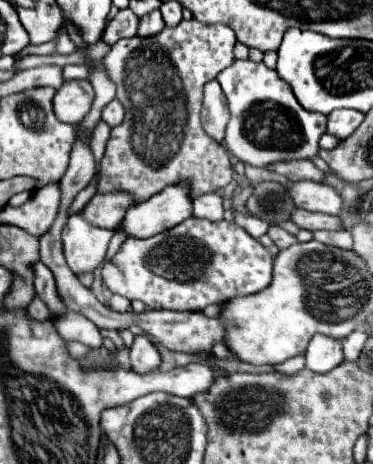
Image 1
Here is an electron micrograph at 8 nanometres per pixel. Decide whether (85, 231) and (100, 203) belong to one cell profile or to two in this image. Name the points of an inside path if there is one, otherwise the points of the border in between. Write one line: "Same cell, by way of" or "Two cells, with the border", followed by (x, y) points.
Two cells, with the border (80, 213), (89, 222), (91, 222), (91, 224), (94, 224), (99, 228), (106, 228), (114, 231)

